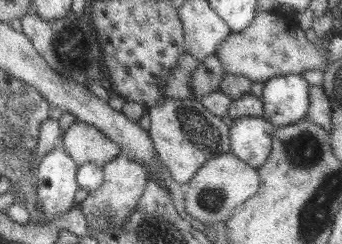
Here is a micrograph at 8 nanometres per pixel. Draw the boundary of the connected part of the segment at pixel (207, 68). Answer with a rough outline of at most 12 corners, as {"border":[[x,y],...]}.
{"border":[[217,54],[193,70],[194,98],[217,91],[227,71]]}

